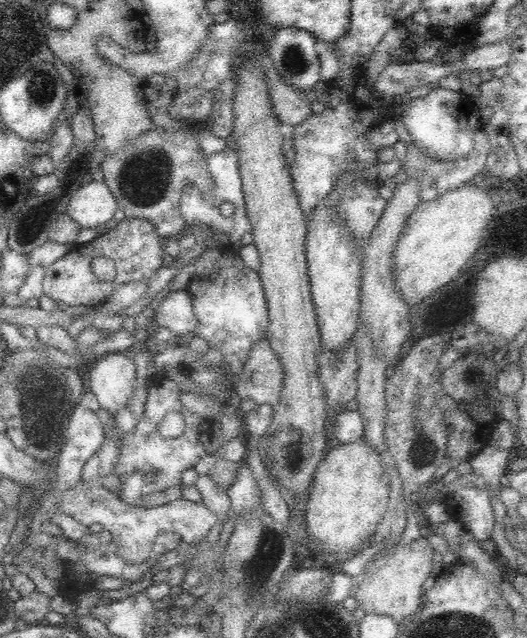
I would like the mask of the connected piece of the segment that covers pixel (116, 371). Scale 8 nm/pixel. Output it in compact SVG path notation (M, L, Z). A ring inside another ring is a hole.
M107 352L90 370L90 389L98 398L100 408L115 415L133 396L136 364L131 352Z

